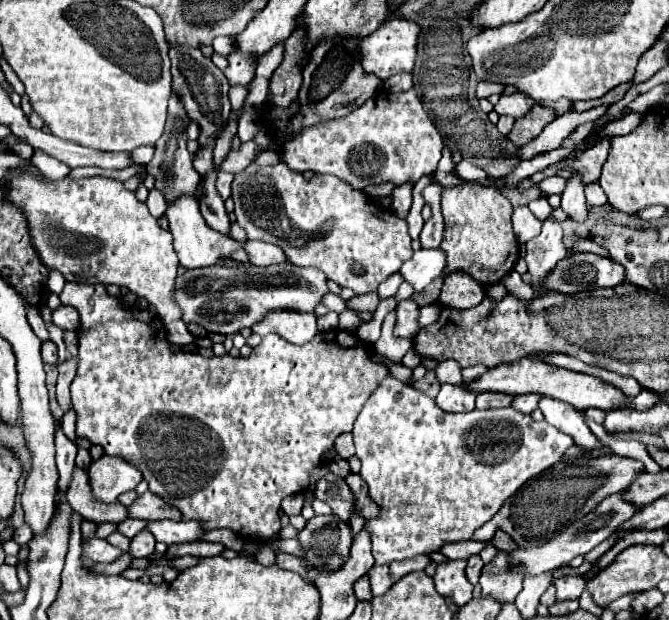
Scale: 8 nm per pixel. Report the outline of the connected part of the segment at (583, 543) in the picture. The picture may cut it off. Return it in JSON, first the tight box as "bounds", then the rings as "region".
{"bounds":[511,492,643,574],"region":[[[617,492],[617,494],[607,496],[593,512],[589,512],[581,520],[573,522],[565,532],[561,532],[559,536],[555,536],[549,544],[535,546],[535,548],[529,548],[529,550],[515,550],[513,556],[511,556],[513,564],[519,564],[523,574],[541,574],[541,572],[559,568],[561,564],[569,564],[579,554],[587,554],[589,550],[593,550],[597,544],[601,544],[611,532],[615,532],[621,524],[625,524],[627,520],[631,520],[643,508],[643,504],[627,502],[623,498],[623,494],[625,492]]]}

